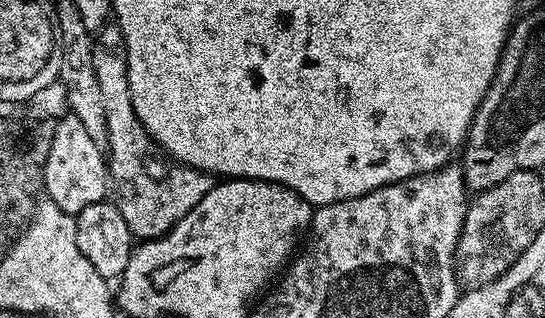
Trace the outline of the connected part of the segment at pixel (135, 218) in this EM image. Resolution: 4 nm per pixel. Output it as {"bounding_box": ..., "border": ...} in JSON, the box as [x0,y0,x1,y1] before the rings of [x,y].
{"bounding_box":[92,22,217,241],"border":[[[108,22],[101,31],[94,33],[92,48],[93,70],[97,73],[105,105],[105,126],[109,130],[105,156],[113,185],[113,200],[119,205],[121,218],[125,218],[125,226],[129,226],[132,237],[140,241],[156,240],[158,236],[166,236],[173,225],[181,222],[181,218],[185,218],[185,214],[189,214],[189,210],[193,210],[193,206],[215,188],[217,180],[209,172],[178,162],[163,165],[154,156],[157,145],[133,110],[125,42],[118,24]]]}

